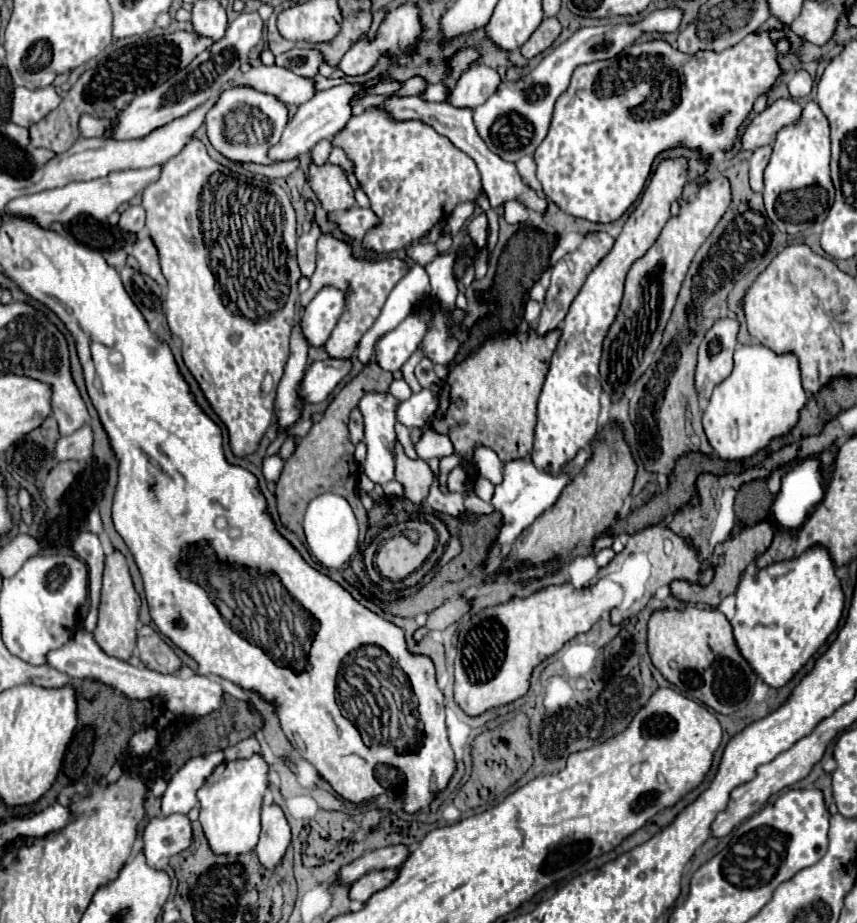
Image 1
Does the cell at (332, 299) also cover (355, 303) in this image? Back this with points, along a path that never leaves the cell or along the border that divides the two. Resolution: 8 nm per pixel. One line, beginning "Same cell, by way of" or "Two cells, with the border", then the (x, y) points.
Two cells, with the border (303, 307), (308, 305), (314, 299), (314, 296), (326, 286), (333, 286), (344, 292), (344, 311), (324, 347)

